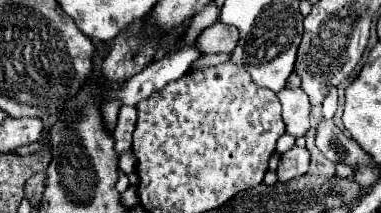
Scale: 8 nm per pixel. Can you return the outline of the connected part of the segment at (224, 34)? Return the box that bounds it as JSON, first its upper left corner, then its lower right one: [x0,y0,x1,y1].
[197,22,239,54]

